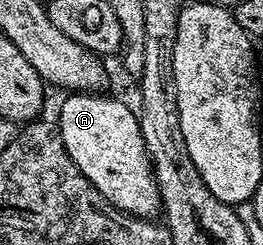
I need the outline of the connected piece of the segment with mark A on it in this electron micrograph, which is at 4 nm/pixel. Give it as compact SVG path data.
M78 92L68 94L60 104L60 120L58 127L60 137L66 146L66 154L74 158L78 170L86 174L86 178L100 191L115 208L128 212L132 216L152 218L161 211L160 187L156 185L156 174L152 170L152 162L142 138L140 122L135 111L132 112L120 100L105 94Z

